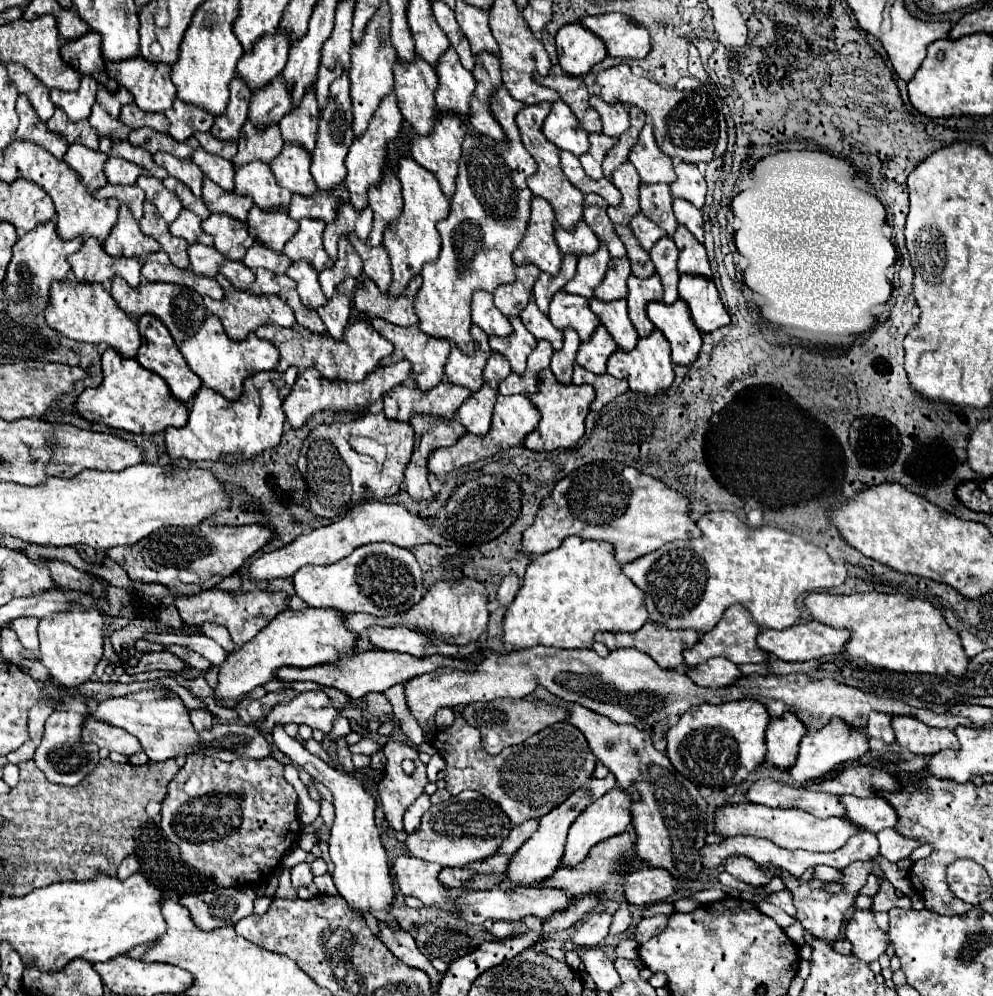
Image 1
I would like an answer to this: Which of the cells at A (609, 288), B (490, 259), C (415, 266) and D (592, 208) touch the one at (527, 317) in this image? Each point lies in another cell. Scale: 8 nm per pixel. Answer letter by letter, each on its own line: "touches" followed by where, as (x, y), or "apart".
A: apart
B: apart
C: apart
D: apart

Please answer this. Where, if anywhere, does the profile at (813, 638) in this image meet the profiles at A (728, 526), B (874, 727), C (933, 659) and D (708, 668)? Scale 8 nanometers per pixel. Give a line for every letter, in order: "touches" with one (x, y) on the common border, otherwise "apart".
A: touches (779, 629)
B: apart
C: touches (836, 627)
D: apart

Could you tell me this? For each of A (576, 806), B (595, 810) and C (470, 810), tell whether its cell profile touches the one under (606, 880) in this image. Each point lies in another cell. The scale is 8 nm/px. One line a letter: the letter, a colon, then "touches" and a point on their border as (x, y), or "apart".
A: touches (549, 874)
B: touches (591, 848)
C: apart

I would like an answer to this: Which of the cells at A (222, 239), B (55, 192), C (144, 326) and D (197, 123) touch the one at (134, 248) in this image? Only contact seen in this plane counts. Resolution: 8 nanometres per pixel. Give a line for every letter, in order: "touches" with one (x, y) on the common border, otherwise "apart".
A: apart
B: touches (113, 224)
C: apart
D: apart

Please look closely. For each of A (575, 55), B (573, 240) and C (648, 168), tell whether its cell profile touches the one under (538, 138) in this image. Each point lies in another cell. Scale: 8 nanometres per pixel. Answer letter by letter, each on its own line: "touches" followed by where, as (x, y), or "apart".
A: apart
B: touches (567, 228)
C: apart

